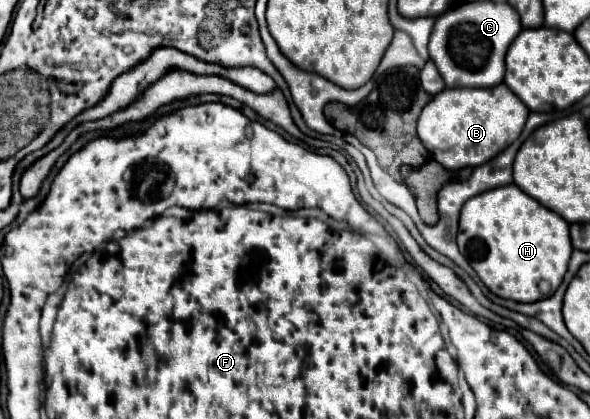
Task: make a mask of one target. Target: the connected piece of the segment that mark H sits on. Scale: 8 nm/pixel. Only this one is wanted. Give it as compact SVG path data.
M514 184L482 192L462 206L458 248L468 258L470 266L476 270L476 274L488 286L490 292L516 302L538 302L550 298L550 294L554 294L560 286L572 254L568 222L552 210L540 206L534 198L518 190Z

